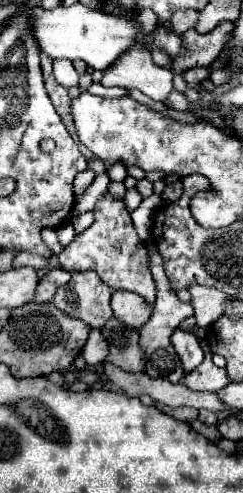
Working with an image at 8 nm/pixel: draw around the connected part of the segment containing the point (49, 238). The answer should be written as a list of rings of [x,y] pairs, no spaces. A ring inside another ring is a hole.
[[[45,228],[45,230],[41,230],[41,236],[43,236],[45,244],[47,244],[47,246],[53,250],[53,254],[59,254],[59,252],[63,250],[61,242],[57,240],[57,234],[55,234],[55,230],[51,230],[51,228]]]

